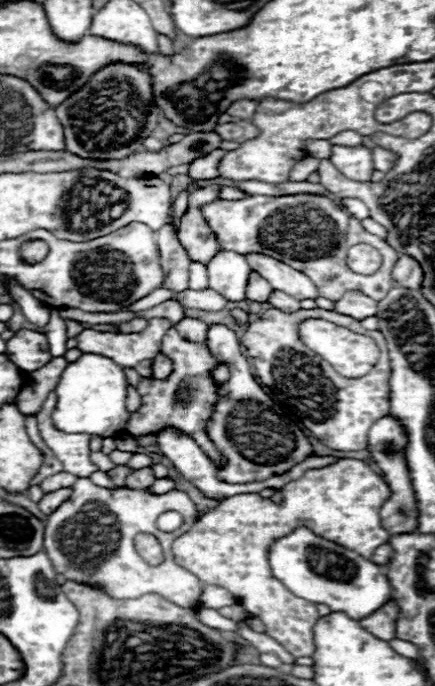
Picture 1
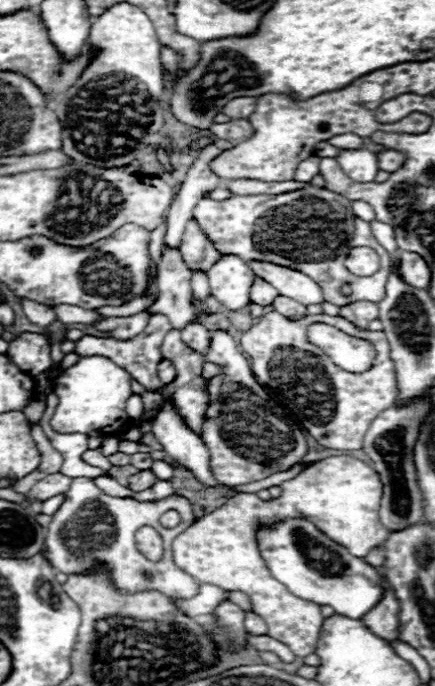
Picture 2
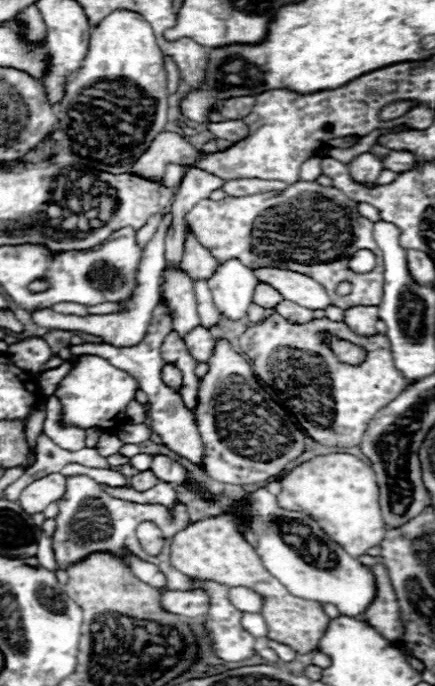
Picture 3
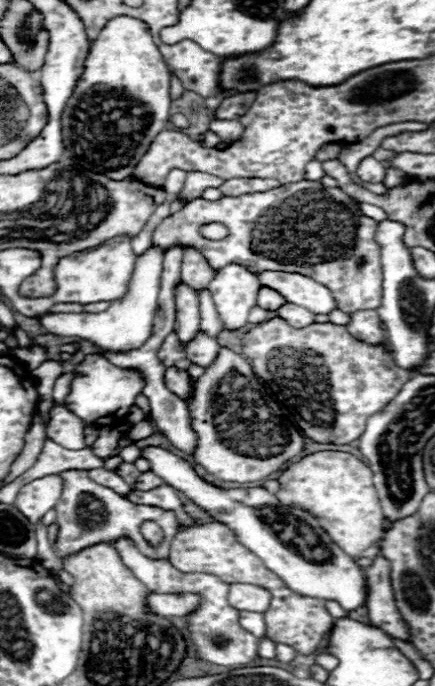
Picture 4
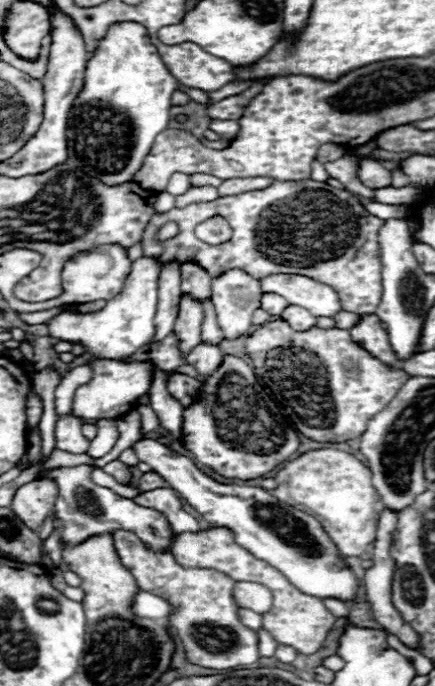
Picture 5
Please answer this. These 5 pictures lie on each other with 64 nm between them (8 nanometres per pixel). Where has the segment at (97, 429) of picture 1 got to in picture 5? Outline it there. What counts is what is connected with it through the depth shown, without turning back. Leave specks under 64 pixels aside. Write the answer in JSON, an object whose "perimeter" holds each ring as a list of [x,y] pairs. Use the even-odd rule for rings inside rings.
{"perimeter":[[[94,360],[88,362],[94,376],[88,384],[80,386],[72,400],[72,412],[82,420],[98,420],[102,416],[119,417],[126,410],[134,408],[138,398],[142,398],[152,384],[154,366],[150,362],[114,362],[114,360]]]}

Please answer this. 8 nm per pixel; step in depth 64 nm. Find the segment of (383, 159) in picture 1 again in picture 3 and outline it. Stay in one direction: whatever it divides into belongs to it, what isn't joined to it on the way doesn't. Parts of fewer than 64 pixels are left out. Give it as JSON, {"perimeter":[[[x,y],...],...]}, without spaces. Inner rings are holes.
{"perimeter":[[[392,150],[386,158],[384,158],[384,168],[386,170],[394,170],[394,172],[406,172],[412,170],[416,164],[416,158],[412,152],[396,152]]]}

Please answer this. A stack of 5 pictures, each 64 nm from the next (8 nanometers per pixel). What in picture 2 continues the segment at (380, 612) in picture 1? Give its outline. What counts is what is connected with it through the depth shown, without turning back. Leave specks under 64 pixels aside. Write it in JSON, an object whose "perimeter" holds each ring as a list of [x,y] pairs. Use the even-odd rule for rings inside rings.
{"perimeter":[[[382,576],[384,580],[384,596],[380,600],[380,604],[376,604],[370,612],[364,614],[362,622],[380,638],[392,642],[398,638],[398,600],[394,596],[394,590],[386,584],[386,576]]]}

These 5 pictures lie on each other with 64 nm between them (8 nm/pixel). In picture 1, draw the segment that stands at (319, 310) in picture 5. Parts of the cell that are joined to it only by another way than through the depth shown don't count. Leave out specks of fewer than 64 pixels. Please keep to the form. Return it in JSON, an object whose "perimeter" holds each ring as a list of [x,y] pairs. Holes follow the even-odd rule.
{"perimeter":[[[248,254],[246,260],[254,272],[272,284],[274,290],[280,290],[296,300],[316,300],[320,296],[318,288],[308,276],[288,268],[286,264],[280,264],[278,260],[272,260],[270,256]]]}

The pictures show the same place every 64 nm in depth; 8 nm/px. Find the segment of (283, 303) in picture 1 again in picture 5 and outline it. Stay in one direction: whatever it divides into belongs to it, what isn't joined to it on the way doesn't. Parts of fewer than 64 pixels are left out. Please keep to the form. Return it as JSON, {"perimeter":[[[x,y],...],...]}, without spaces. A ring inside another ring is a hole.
{"perimeter":[[[290,306],[284,310],[284,314],[280,314],[282,320],[286,320],[294,330],[298,332],[304,332],[304,330],[310,330],[316,326],[316,318],[304,310],[304,308],[296,308],[296,306]]]}

